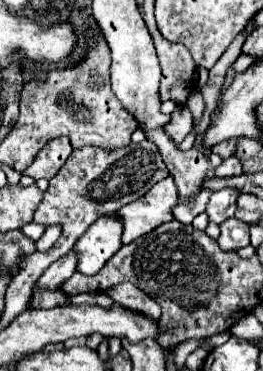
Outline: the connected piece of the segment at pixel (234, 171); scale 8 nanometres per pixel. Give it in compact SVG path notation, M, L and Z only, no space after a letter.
M231 156L231 158L227 158L227 160L223 160L223 164L215 170L215 176L219 176L219 178L229 178L229 176L239 176L243 170L241 170L241 162L235 158L235 156Z

